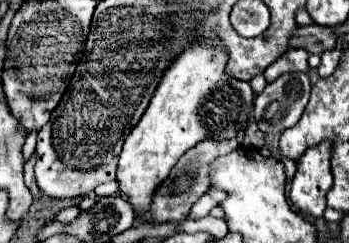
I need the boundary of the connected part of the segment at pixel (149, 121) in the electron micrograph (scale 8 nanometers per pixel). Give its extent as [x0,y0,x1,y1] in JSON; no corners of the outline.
[117,45,253,217]

